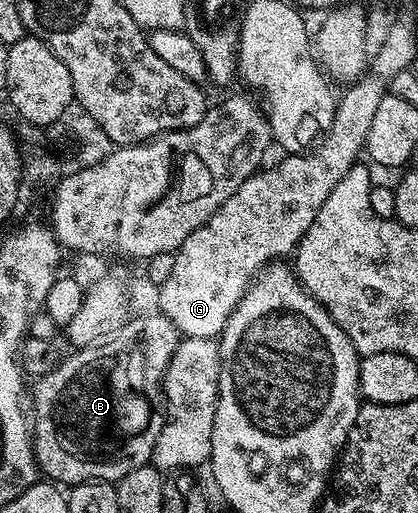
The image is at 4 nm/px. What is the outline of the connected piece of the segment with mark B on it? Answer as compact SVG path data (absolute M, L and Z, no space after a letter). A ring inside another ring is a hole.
M161 312L132 317L127 326L109 344L85 346L68 353L59 365L34 379L35 391L29 398L35 401L33 410L33 441L35 461L40 471L52 483L110 482L117 484L133 468L151 462L153 448L168 420L169 407L163 391L163 373L178 348L181 335Z

